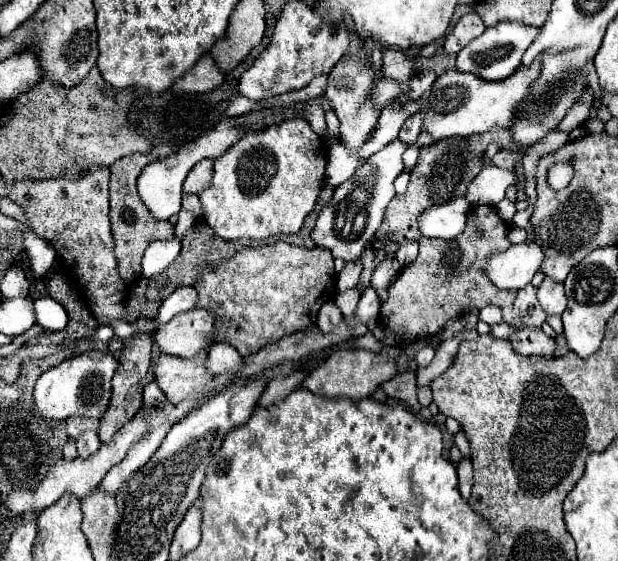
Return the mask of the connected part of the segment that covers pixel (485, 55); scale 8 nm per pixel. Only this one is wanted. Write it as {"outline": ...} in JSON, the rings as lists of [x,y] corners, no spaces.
{"outline":[[[500,22],[492,28],[486,28],[486,32],[482,36],[472,40],[468,46],[464,46],[458,52],[456,70],[464,72],[464,74],[466,72],[478,74],[478,78],[486,78],[488,82],[500,82],[502,78],[508,78],[510,74],[514,74],[514,70],[520,68],[522,54],[532,44],[536,34],[538,34],[538,28],[522,26],[518,22]]]}

